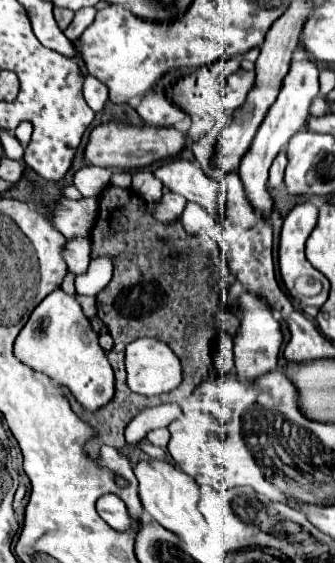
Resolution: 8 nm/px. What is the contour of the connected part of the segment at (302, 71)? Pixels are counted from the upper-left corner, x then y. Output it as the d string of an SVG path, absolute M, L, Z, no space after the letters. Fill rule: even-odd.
M303 57L299 61L293 59L291 69L289 69L287 77L283 79L283 89L281 89L277 101L271 105L271 109L269 109L267 117L263 119L249 151L243 155L243 159L239 163L239 177L241 177L241 183L245 187L247 201L259 215L263 215L267 219L273 211L273 197L267 191L267 171L269 171L273 159L277 157L277 153L281 149L285 149L287 141L305 125L309 103L317 93L319 93L319 69L317 69L317 65L309 57Z

